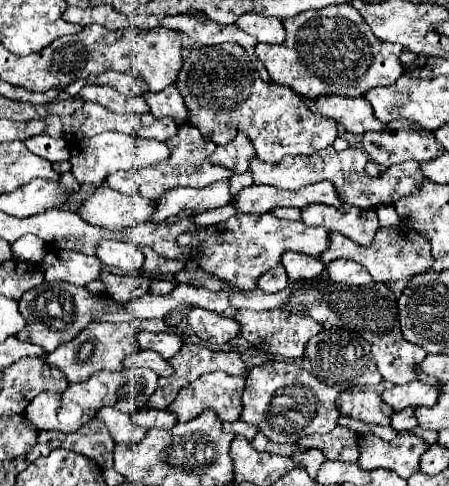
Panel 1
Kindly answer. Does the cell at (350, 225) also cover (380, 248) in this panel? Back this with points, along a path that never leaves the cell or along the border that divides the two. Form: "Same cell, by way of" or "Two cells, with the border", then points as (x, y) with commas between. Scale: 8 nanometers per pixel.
Two cells, with the border (329, 231), (340, 232), (340, 234), (347, 236), (360, 246), (369, 246), (381, 227)

